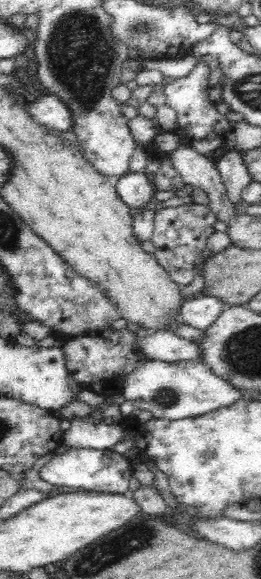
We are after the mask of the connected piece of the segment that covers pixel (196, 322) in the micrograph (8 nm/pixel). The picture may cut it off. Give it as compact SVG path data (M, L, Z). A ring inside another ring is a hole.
M202 295L185 301L181 306L179 319L192 328L210 328L223 314L228 304L212 295Z

